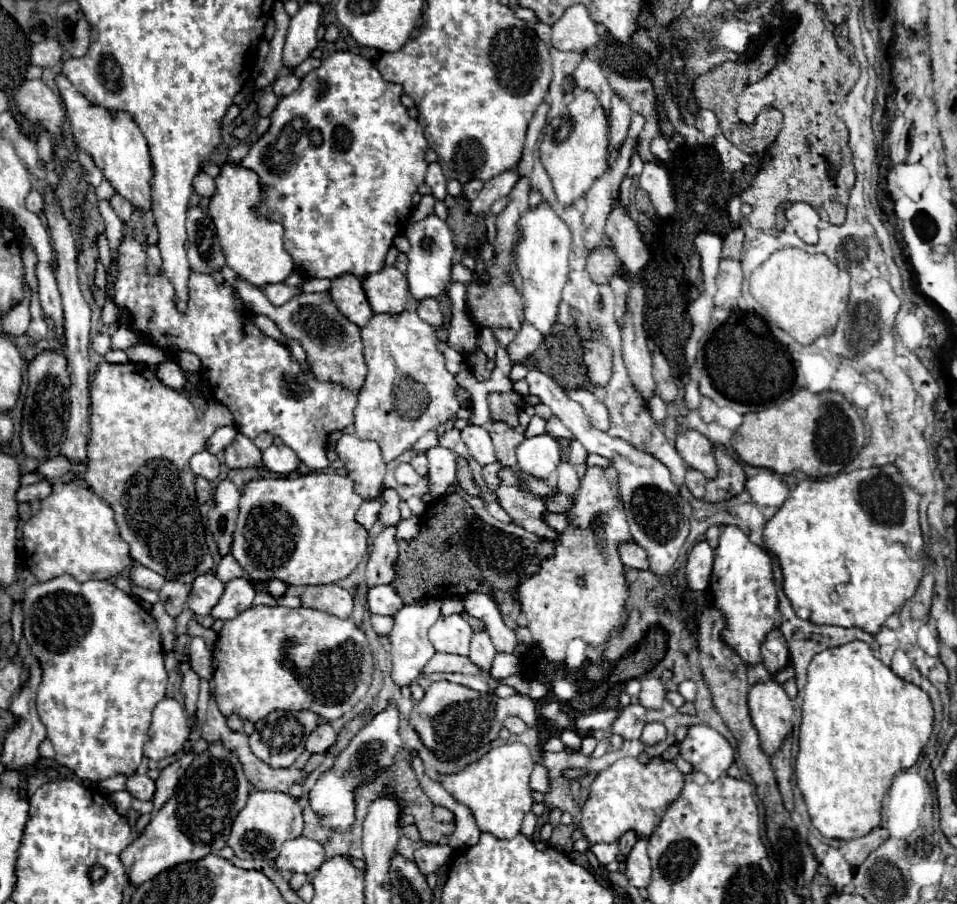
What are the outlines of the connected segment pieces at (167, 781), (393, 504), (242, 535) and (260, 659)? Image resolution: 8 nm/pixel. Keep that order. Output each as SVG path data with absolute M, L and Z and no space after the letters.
M187 752L185 756L181 756L177 762L173 762L171 766L167 766L167 768L163 768L161 770L161 774L159 774L159 778L155 780L155 794L153 794L153 814L157 814L159 812L159 808L171 798L171 794L173 794L173 790L175 790L175 786L177 786L177 782L179 782L179 778L185 774L185 770L189 768L189 764L193 762L193 752Z
M383 488L381 490L381 512L379 512L379 522L383 526L395 526L399 524L399 494L393 488Z
M318 471L301 474L297 478L259 478L259 480L251 480L245 486L241 502L239 502L239 518L237 518L237 528L235 528L235 534L233 534L231 552L233 552L235 560L241 564L241 568L247 572L247 576L251 580L267 582L267 580L279 578L279 580L283 580L285 584L291 584L291 586L331 584L335 580L345 578L361 562L361 558L365 556L365 550L367 550L367 530L361 528L355 522L355 512L357 512L361 502L363 502L363 498L353 490L351 478L347 478L343 474L337 474L337 472Z
M251 606L235 620L227 620L213 650L215 698L223 716L237 714L241 720L259 722L273 710L309 710L325 720L337 720L357 704L357 692L367 692L373 678L373 658L367 636L353 620L343 620L311 608Z

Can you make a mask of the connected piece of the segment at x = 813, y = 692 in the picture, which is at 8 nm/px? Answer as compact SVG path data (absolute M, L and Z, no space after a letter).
M853 640L819 652L807 672L803 696L803 720L799 726L799 754L795 782L807 804L813 826L825 838L859 838L879 826L881 802L895 774L911 768L933 730L933 706L919 686L905 682L889 666L877 660L865 642Z

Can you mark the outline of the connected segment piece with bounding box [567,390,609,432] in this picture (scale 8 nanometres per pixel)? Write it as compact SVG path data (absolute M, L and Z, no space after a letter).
M569 390L567 392L575 402L579 402L587 414L587 418L591 420L591 424L603 432L609 430L609 414L607 408L601 400L597 400L597 396L593 396L589 390Z

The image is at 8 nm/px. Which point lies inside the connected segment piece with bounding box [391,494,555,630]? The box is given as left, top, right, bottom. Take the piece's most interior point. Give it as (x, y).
(456, 551)

